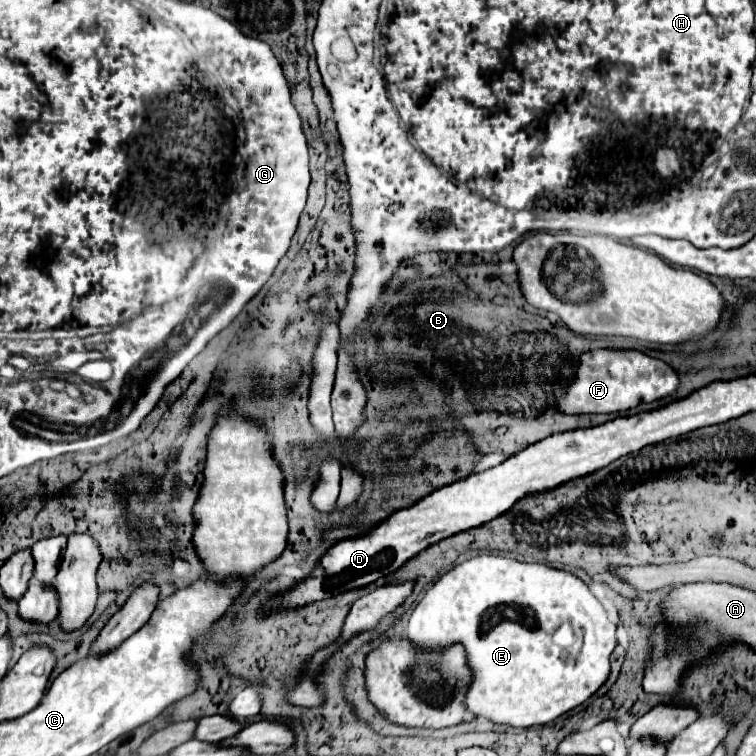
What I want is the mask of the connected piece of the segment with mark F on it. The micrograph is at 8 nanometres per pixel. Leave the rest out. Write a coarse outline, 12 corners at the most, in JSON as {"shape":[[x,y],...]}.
{"shape":[[633,349],[579,357],[559,413],[619,413],[681,377]]}

